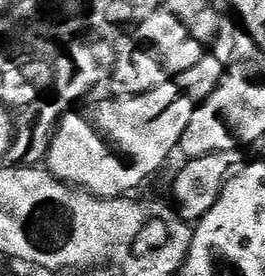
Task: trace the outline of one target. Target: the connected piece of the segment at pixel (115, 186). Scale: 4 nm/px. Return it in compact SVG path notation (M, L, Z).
M223 24L221 26L221 28L219 28L219 30L218 30L217 37L215 37L213 42L212 42L212 48L208 52L206 52L206 54L204 54L204 56L200 59L200 63L196 63L196 67L188 67L188 71L184 71L180 75L176 75L176 79L172 79L168 83L164 83L160 87L156 87L155 89L153 89L152 91L148 91L144 95L136 95L135 97L119 97L117 95L114 95L114 96L111 96L111 98L112 98L111 101L98 101L98 102L95 103L95 105L87 104L85 107L82 107L82 108L87 107L87 109L82 109L82 110L79 111L79 113L70 113L70 111L63 112L63 115L61 117L61 121L60 121L60 123L58 125L58 130L56 130L56 132L55 132L55 137L52 139L50 150L48 150L47 155L45 157L45 160L44 160L45 164L49 168L49 171L50 171L51 175L53 175L54 177L59 177L59 179L61 181L68 181L68 182L70 182L70 184L78 186L79 189L87 189L88 192L95 193L97 197L121 197L123 195L133 194L135 192L133 189L140 188L141 185L144 184L145 181L148 180L149 177L153 175L153 173L160 172L161 169L162 169L162 164L164 164L165 161L169 159L170 152L172 152L173 149L174 149L174 152L175 152L175 150L177 150L179 148L179 146L181 146L182 136L184 135L184 131L188 131L188 123L189 123L189 121L192 120L192 115L196 115L196 107L200 107L204 103L204 99L208 99L208 95L212 95L212 91L217 87L217 85L220 83L220 79L228 71L228 66L229 65L226 65L226 64L228 64L229 61L233 59L234 52L236 52L237 49L238 49L238 33L239 33L239 30L237 28L235 28L235 29L236 30L234 30L233 27L230 26L230 25Z

